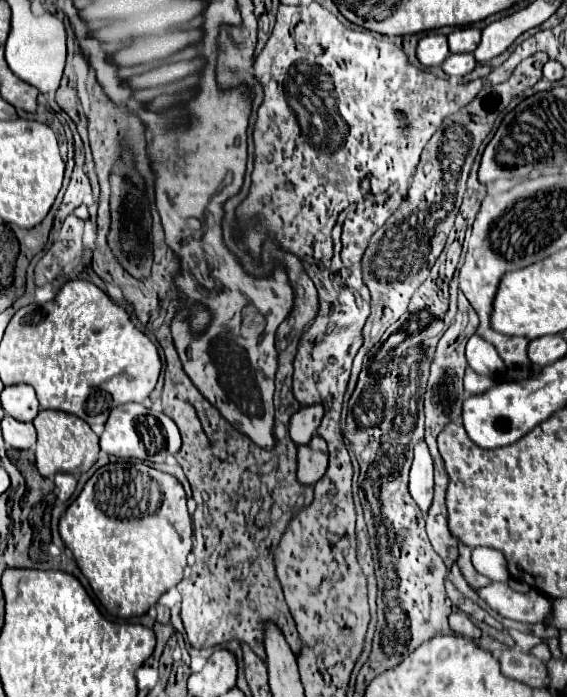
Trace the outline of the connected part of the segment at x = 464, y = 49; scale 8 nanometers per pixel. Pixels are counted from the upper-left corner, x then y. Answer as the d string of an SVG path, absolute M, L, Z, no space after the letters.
M473 27L455 29L447 39L449 39L449 51L451 53L473 53L475 47L479 45L481 31L473 29Z

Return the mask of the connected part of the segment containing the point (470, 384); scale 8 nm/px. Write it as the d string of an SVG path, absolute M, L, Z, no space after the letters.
M473 369L465 371L465 391L467 393L483 393L485 389L491 388L497 383L496 378L479 375Z

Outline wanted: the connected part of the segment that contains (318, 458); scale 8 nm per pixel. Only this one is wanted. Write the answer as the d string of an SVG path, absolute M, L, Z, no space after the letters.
M313 435L313 439L307 445L299 447L297 453L297 477L301 483L311 485L317 483L329 463L329 445L321 435Z

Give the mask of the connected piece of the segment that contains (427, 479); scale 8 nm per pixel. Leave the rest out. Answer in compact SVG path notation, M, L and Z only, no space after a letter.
M425 439L415 445L415 459L409 473L409 491L421 511L427 513L433 499L433 457Z

